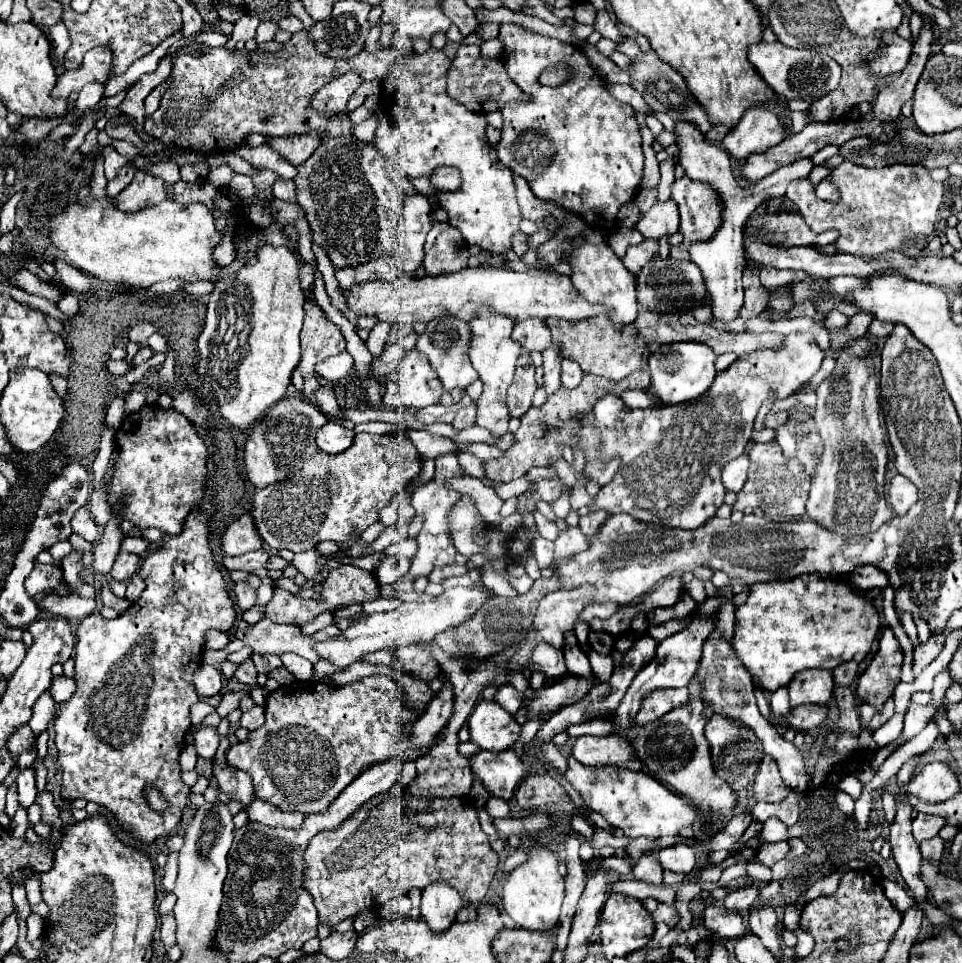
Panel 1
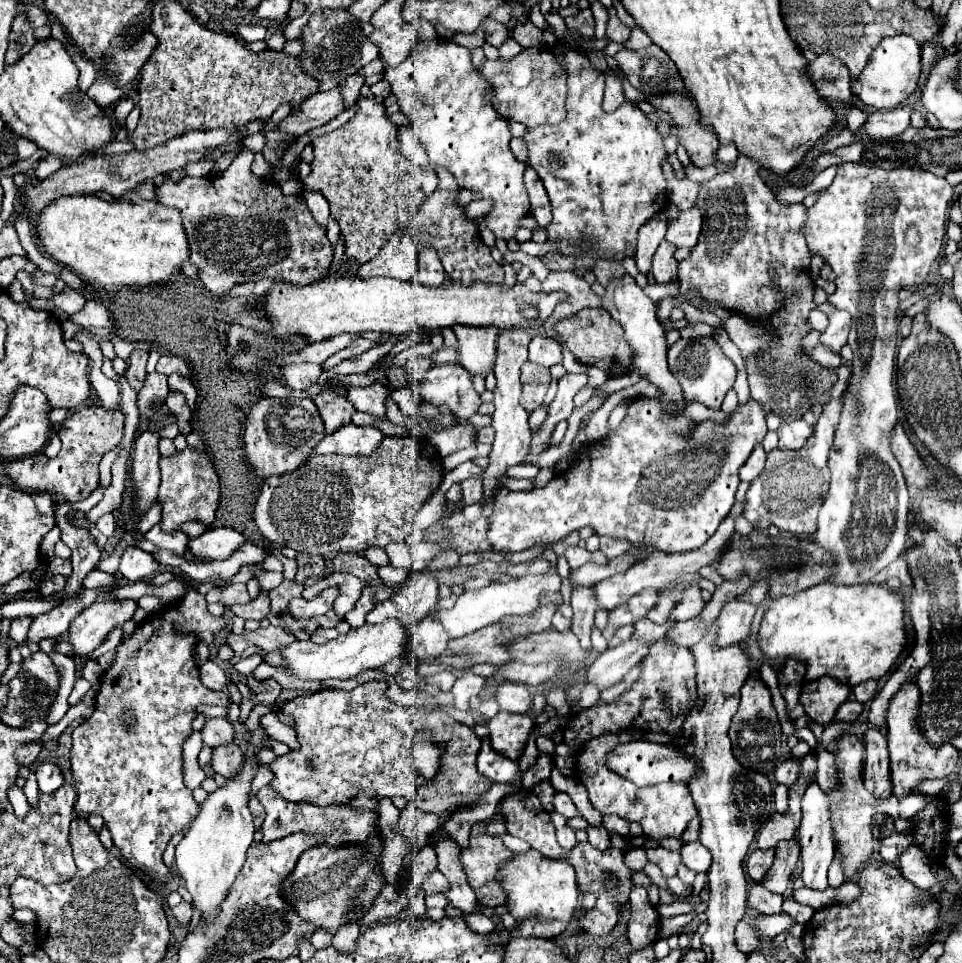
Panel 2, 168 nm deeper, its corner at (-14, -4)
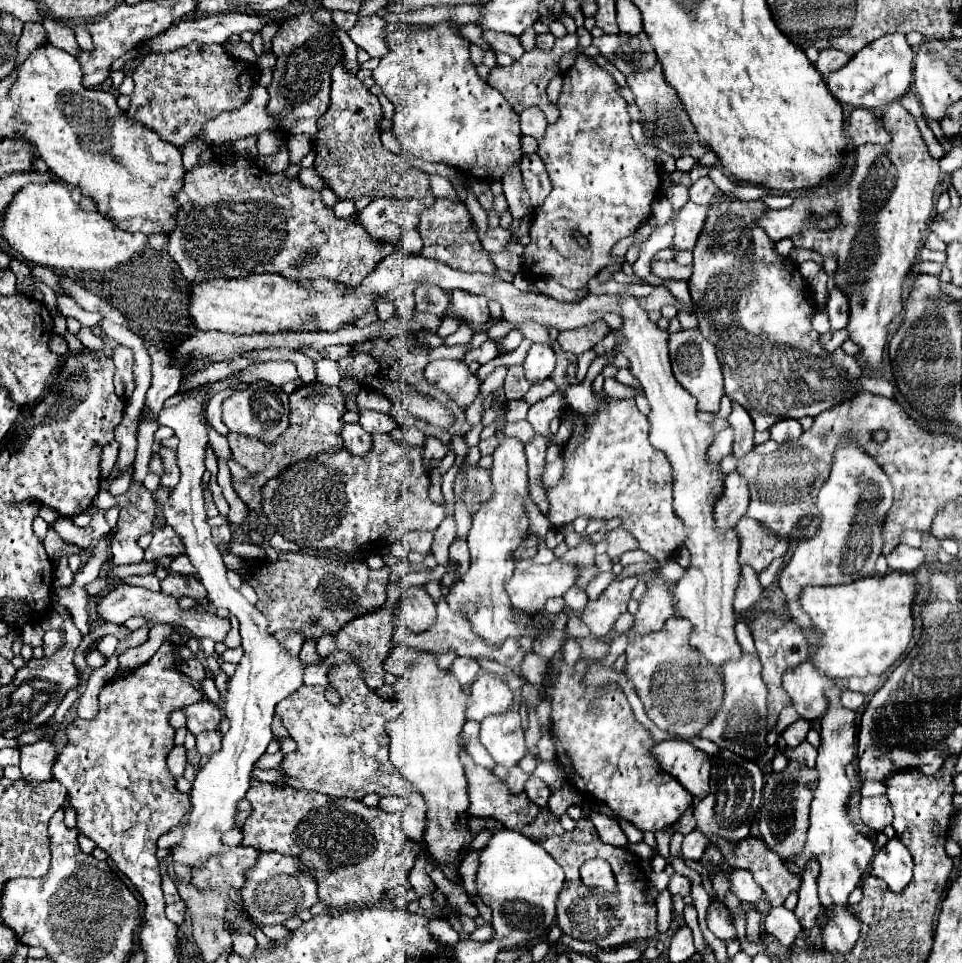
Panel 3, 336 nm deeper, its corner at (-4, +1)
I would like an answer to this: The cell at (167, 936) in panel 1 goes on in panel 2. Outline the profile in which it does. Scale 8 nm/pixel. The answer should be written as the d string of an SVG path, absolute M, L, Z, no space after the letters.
M182 901L180 905L172 907L172 913L174 913L174 917L178 919L180 925L188 925L190 919L192 919L192 905L186 903L186 901Z

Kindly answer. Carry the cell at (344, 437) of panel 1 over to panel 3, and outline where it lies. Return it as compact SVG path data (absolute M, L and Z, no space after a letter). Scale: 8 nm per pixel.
M346 424L342 430L342 440L344 448L352 456L364 456L372 446L372 436L366 434L360 424Z

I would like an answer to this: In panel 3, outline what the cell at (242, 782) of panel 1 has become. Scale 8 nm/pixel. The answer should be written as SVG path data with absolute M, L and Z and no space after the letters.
M210 730L210 732L200 732L196 736L196 750L198 754L214 754L218 752L218 748L222 746L222 734L218 730Z

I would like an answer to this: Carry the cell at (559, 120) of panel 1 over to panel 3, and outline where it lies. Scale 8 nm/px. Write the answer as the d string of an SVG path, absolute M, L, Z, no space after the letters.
M580 54L576 58L576 64L570 68L570 72L564 74L564 86L562 86L562 94L558 98L558 110L560 110L560 118L558 122L554 124L548 124L546 128L546 136L544 140L540 140L540 146L538 146L538 156L544 160L546 164L546 170L550 174L550 180L552 180L552 192L550 196L544 200L542 206L538 206L534 210L534 218L532 218L532 226L530 226L530 244L524 246L524 252L522 252L522 262L524 262L524 272L534 276L534 280L538 278L554 278L556 282L560 282L562 286L570 288L570 290L578 290L578 288L584 288L588 284L588 280L592 276L596 276L602 268L606 268L608 264L612 264L612 246L624 238L624 236L630 236L636 232L636 228L646 222L652 214L652 200L654 196L658 194L658 188L660 188L660 168L656 162L652 162L650 158L646 158L642 152L636 150L636 142L632 140L630 136L630 116L628 116L628 110L626 110L626 100L620 96L618 92L618 86L614 82L614 78L600 66L594 64L592 58Z

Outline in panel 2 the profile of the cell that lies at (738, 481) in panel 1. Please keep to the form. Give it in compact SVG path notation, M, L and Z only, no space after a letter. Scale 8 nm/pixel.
M758 445L748 457L748 461L740 467L740 479L752 483L764 471L764 461L766 461L766 451L762 449L762 445Z

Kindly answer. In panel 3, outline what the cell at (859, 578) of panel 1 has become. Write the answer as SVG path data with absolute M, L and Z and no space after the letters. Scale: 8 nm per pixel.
M900 544L894 552L886 556L888 566L892 570L902 570L902 572L914 572L922 562L924 562L924 552L920 548L910 548Z

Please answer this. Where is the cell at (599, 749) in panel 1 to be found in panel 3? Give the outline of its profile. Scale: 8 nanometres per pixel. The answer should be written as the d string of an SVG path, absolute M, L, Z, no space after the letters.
M664 740L658 744L658 762L664 772L674 776L694 798L710 792L712 758L692 742Z

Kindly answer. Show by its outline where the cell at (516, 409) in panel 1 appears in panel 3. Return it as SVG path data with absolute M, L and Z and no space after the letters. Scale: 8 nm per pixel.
M512 366L506 374L506 380L504 380L506 398L508 400L520 400L520 398L524 398L528 388L530 388L530 382L524 376L524 368L522 366Z

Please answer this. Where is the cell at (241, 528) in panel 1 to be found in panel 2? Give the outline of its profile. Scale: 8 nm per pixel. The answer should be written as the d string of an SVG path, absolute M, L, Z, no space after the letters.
M220 527L220 529L208 529L200 537L190 539L188 547L198 559L228 559L236 549L246 545L248 539L230 527Z

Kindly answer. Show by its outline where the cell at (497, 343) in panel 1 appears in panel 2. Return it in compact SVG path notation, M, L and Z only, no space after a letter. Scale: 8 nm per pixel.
M508 329L508 331L500 331L498 333L498 359L496 359L496 367L494 367L494 375L496 375L496 389L494 389L494 407L496 411L492 413L492 427L496 433L496 439L492 443L492 453L490 453L490 465L484 471L484 491L486 493L494 493L500 487L498 477L506 475L506 469L512 465L522 465L524 457L530 453L530 427L528 427L528 411L520 405L520 393L522 393L522 381L520 381L520 369L522 365L528 361L528 341L532 337L526 331L518 331L518 329Z

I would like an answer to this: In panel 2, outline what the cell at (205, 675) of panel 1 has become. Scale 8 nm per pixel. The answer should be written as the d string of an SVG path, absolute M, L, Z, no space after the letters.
M206 661L202 667L200 667L200 679L204 683L204 687L212 689L212 691L224 691L224 687L228 685L228 679L226 679L226 673L222 671L222 667L214 661Z

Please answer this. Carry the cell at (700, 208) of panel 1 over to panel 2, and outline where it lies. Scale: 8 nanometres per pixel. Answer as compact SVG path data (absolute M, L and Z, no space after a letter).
M738 155L736 165L730 171L720 173L714 179L700 185L696 207L702 211L704 217L702 233L690 257L680 261L678 279L680 283L688 283L690 291L698 291L702 293L702 297L714 299L722 303L726 309L752 317L754 321L770 327L774 343L764 353L760 353L754 363L746 361L746 367L748 367L750 397L766 407L768 429L776 431L782 421L800 419L812 405L816 405L822 393L830 389L830 385L834 383L834 375L830 369L820 367L818 363L814 363L812 359L800 353L800 339L810 331L808 313L816 307L816 303L812 301L814 287L808 279L812 253L808 249L804 235L806 207L804 203L794 203L794 205L780 203L776 195L760 179L758 175L760 167L762 165L756 159Z

